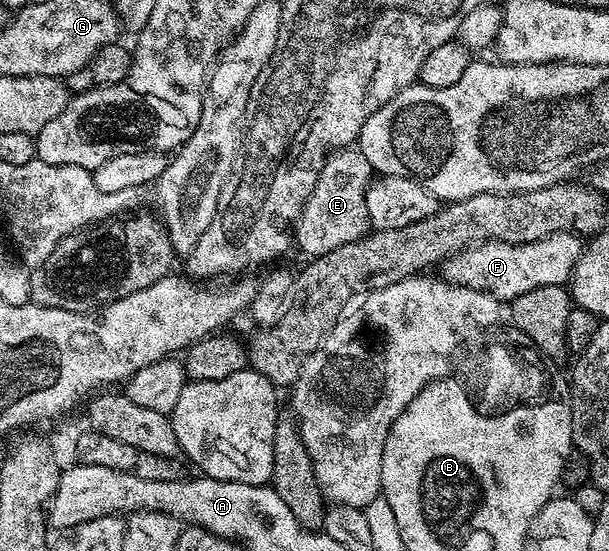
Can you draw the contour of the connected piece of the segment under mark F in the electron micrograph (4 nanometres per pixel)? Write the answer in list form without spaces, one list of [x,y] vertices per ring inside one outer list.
[[[573,231],[553,233],[539,241],[519,245],[507,241],[484,241],[446,258],[440,266],[440,276],[454,285],[472,287],[492,294],[499,302],[509,303],[524,295],[524,291],[532,291],[536,287],[566,285],[574,274],[583,248],[583,238]]]

